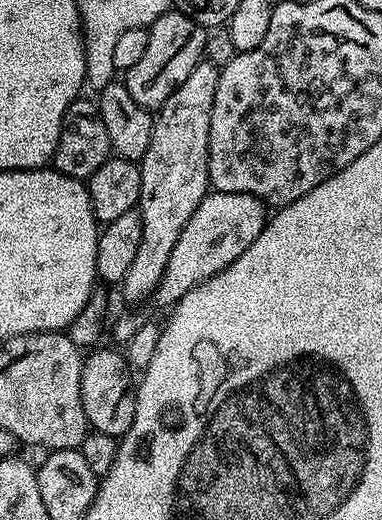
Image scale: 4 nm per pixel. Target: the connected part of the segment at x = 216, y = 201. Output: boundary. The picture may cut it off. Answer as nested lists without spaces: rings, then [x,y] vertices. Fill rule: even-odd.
[[[207,192],[192,219],[188,219],[184,231],[180,231],[176,247],[172,247],[168,267],[164,267],[164,275],[156,290],[159,303],[173,307],[181,297],[188,295],[188,291],[192,291],[192,287],[224,271],[237,257],[244,255],[248,247],[252,247],[267,220],[267,206],[259,197],[247,193]]]

